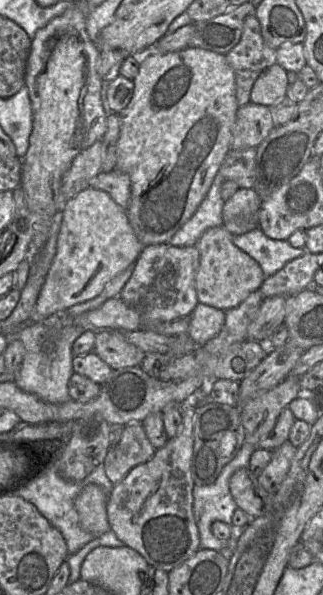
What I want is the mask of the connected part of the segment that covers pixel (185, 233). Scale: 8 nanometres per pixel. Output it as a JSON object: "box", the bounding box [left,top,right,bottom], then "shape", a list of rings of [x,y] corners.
{"box":[168,173,224,246],"shape":[[[217,173],[205,198],[191,216],[168,241],[172,246],[194,246],[200,236],[209,228],[222,226],[221,185],[224,179]]]}

